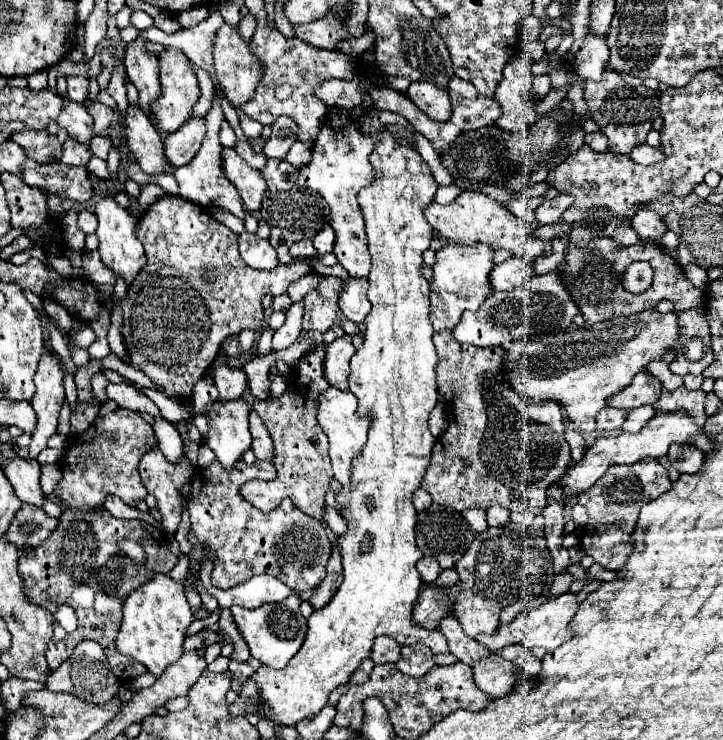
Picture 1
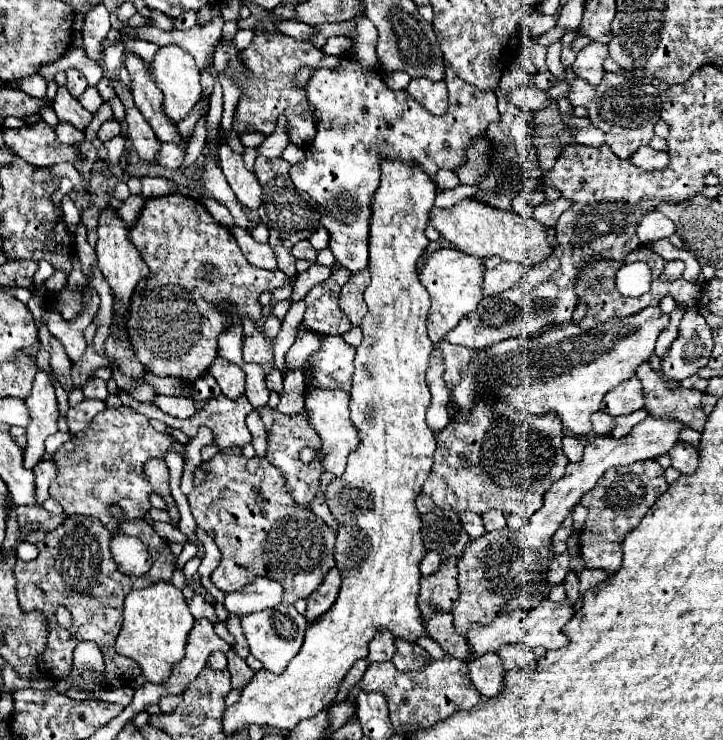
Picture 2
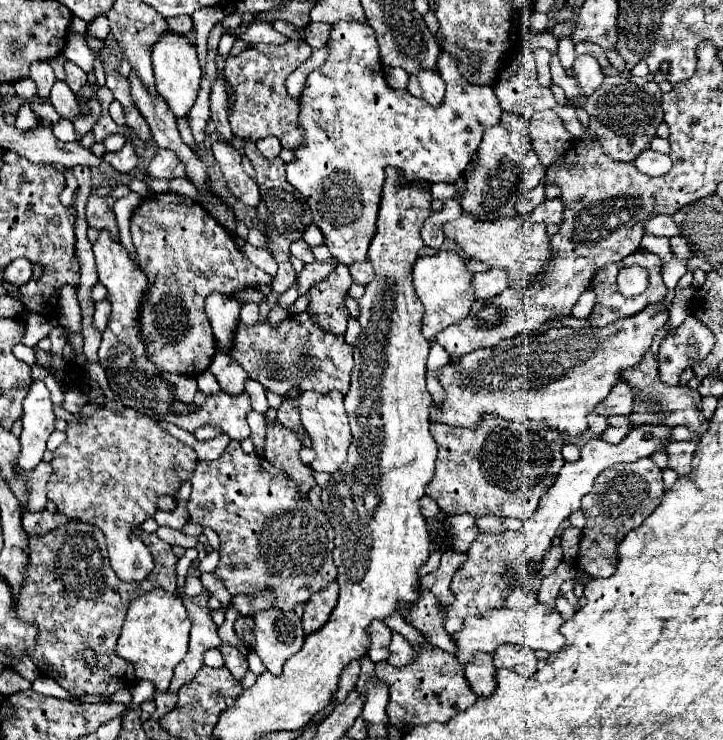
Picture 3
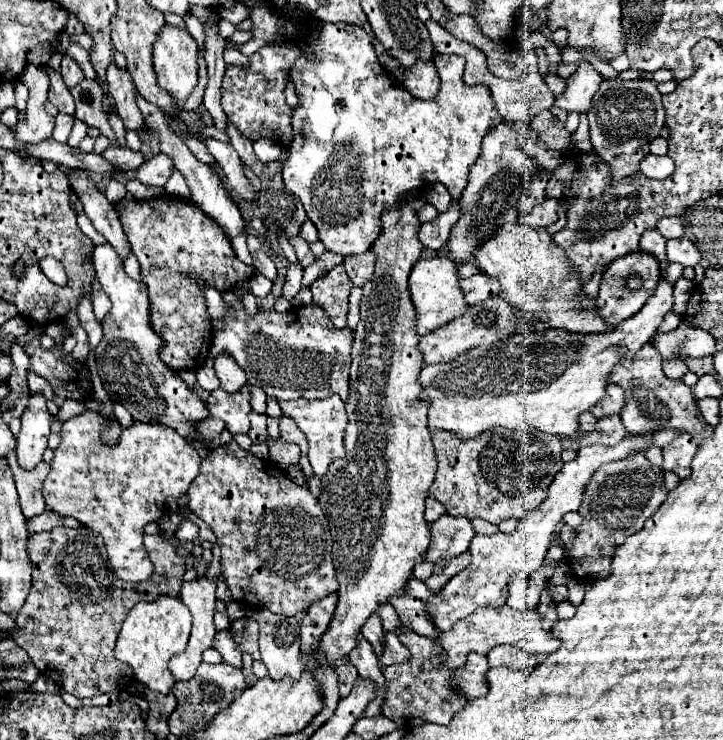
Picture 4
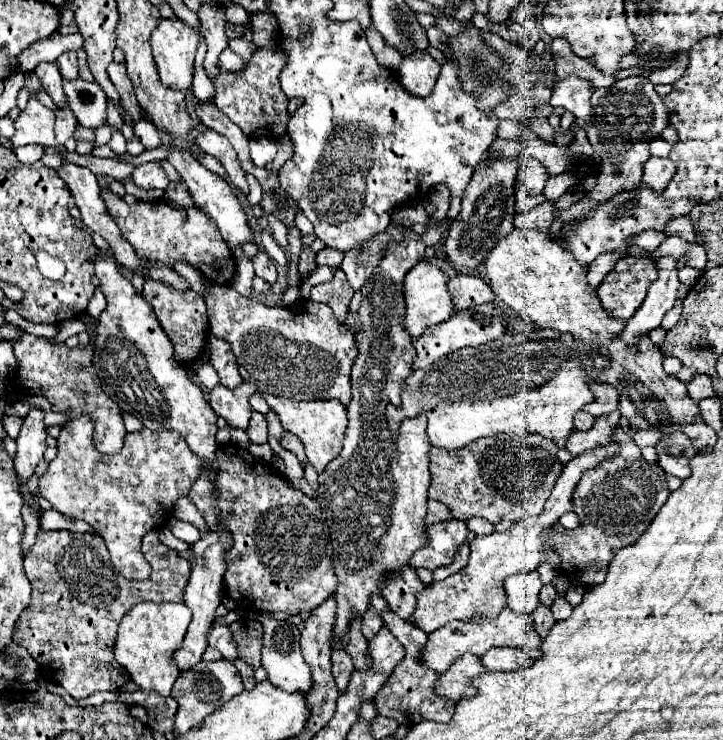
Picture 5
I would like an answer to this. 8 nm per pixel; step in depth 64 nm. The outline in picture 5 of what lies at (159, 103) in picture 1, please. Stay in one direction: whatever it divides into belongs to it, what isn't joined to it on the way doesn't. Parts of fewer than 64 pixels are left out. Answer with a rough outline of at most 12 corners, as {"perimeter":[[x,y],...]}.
{"perimeter":[[180,18],[150,36],[164,86],[188,92],[200,36]]}

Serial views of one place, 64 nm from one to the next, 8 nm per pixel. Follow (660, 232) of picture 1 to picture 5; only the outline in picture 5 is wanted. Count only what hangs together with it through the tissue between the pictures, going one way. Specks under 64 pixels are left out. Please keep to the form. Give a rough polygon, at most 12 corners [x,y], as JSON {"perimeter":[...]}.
{"perimeter":[[688,216],[670,220],[664,232],[696,242],[696,228]]}

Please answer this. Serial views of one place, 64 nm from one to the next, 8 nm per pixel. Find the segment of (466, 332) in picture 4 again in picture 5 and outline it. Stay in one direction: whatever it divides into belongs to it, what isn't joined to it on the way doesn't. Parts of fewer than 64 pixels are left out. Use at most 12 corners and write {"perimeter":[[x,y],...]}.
{"perimeter":[[492,302],[458,312],[412,338],[412,370],[506,332]]}

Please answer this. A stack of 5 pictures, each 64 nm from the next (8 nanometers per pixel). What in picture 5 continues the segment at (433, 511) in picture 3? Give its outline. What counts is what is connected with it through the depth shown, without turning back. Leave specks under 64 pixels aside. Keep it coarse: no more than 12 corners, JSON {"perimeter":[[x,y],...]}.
{"perimeter":[[428,500],[426,530],[452,518],[442,502]]}

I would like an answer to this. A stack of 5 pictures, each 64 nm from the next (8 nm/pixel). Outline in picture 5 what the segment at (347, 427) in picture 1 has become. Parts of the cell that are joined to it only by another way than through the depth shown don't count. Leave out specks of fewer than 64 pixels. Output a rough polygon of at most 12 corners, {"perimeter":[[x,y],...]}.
{"perimeter":[[262,394],[316,472],[340,454],[346,408]]}

